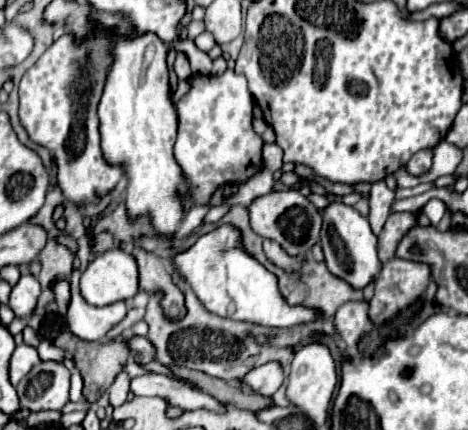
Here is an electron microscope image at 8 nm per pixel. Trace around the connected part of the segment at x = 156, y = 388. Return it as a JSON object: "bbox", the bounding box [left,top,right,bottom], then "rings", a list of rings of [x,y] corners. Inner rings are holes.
{"bbox":[130,374,226,410],"rings":[[[144,374],[140,378],[134,378],[130,390],[136,396],[160,396],[166,402],[180,406],[184,410],[226,410],[226,406],[216,398],[204,394],[202,390],[194,390],[178,378],[166,374]]]}

